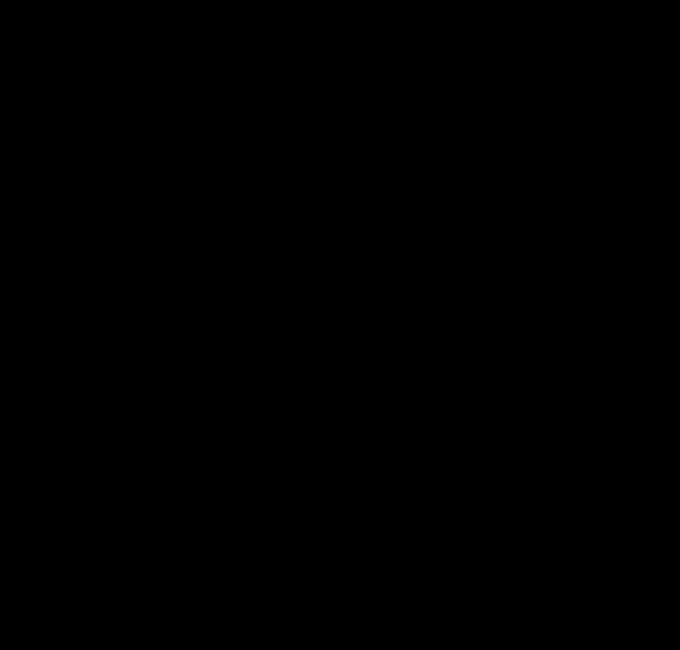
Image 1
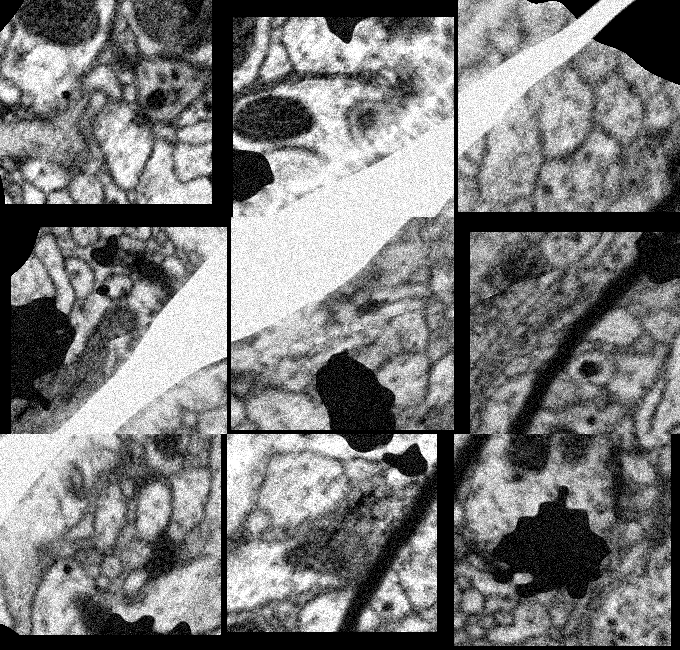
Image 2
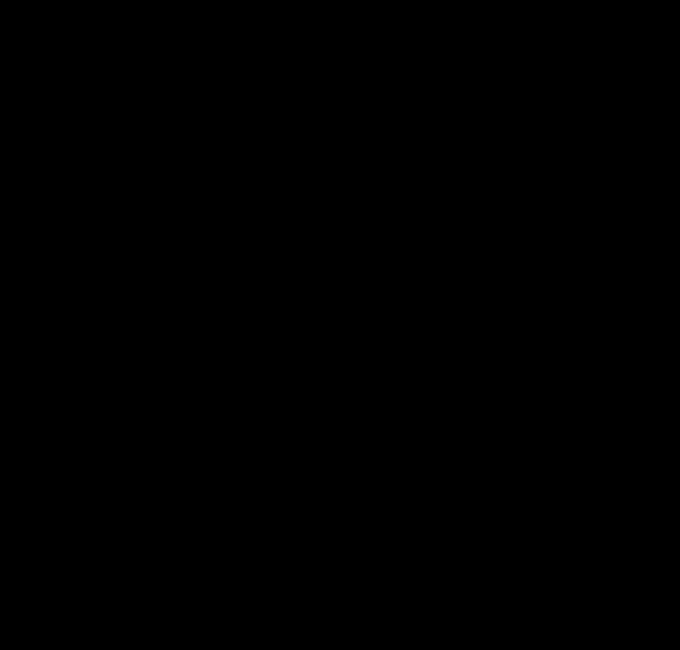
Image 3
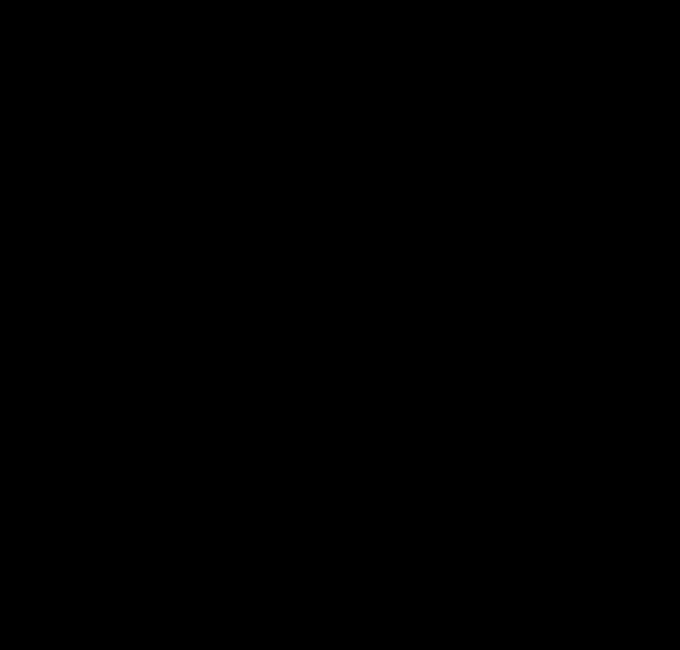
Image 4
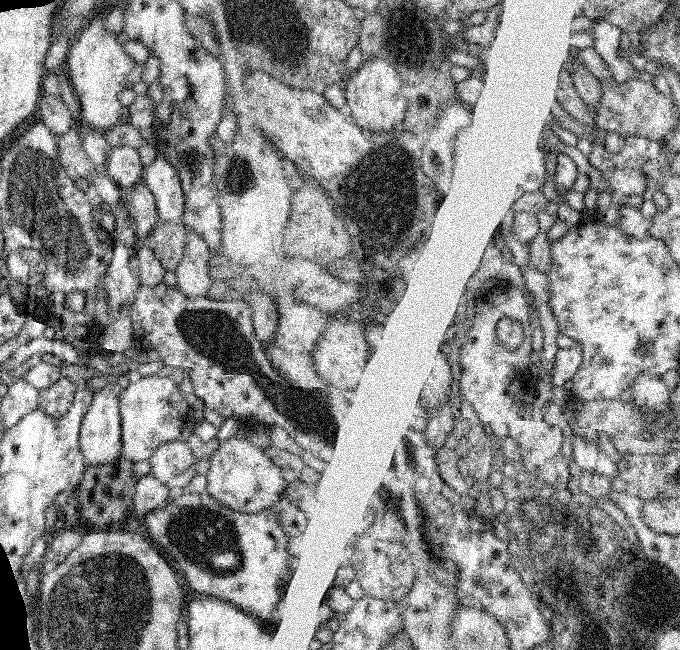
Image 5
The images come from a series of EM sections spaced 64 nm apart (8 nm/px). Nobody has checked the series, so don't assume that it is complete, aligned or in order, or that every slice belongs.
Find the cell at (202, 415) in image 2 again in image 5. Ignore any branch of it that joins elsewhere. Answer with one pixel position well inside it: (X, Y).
(191, 279)

